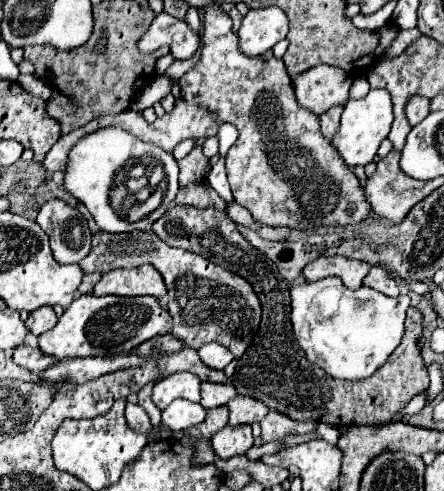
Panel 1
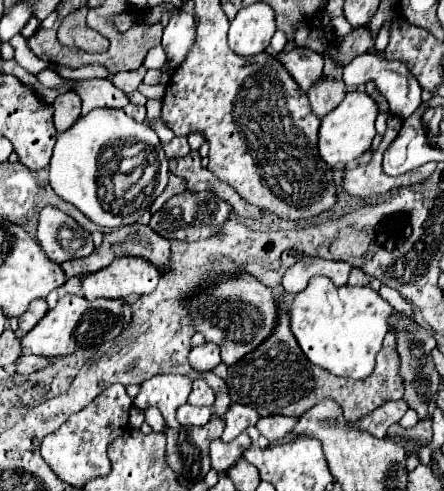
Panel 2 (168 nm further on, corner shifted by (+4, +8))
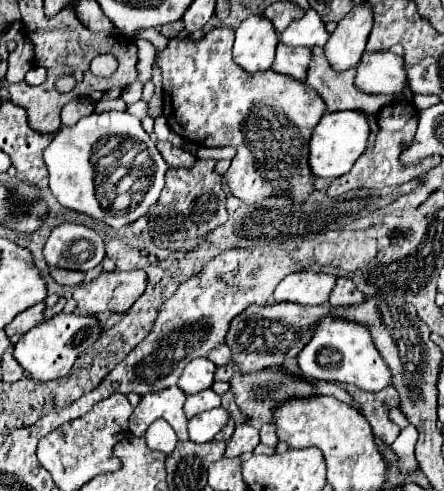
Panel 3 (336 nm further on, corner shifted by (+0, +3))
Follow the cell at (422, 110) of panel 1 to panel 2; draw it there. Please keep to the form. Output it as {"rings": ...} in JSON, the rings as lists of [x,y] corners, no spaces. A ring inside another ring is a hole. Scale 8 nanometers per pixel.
{"rings":[[[362,54],[358,58],[354,58],[346,68],[344,68],[344,82],[348,86],[362,86],[366,82],[374,82],[376,84],[376,90],[388,100],[390,104],[390,112],[400,116],[400,118],[408,118],[412,116],[412,112],[420,106],[420,84],[414,80],[414,76],[410,74],[408,66],[404,62],[398,62],[398,60],[388,60],[380,54]]]}

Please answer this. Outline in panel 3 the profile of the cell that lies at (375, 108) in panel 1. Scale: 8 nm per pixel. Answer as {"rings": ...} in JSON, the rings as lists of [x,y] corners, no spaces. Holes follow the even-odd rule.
{"rings":[[[336,111],[326,113],[316,125],[310,139],[310,169],[316,177],[340,177],[346,175],[356,159],[366,151],[370,137],[368,115],[362,111]]]}

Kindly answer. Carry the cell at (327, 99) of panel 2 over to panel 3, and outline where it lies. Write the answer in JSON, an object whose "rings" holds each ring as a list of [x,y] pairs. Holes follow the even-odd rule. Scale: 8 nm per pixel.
{"rings":[[[314,47],[312,53],[314,59],[310,63],[306,83],[312,85],[312,89],[324,99],[328,113],[364,109],[372,115],[390,103],[390,97],[386,95],[366,95],[354,87],[356,67],[346,69],[346,73],[334,73],[326,61],[326,55],[322,53],[322,47]]]}

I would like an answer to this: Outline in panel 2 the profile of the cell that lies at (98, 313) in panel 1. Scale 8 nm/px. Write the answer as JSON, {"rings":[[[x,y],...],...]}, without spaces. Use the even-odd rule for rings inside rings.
{"rings":[[[66,294],[58,300],[58,304],[46,312],[46,316],[22,338],[22,350],[44,356],[44,358],[62,358],[80,348],[100,346],[106,340],[112,340],[122,332],[124,318],[124,302],[122,300],[84,300],[82,296]]]}

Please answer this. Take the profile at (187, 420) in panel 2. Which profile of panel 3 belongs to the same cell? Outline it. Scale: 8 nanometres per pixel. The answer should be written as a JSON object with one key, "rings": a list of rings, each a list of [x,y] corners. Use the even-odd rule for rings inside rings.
{"rings":[[[216,407],[212,411],[200,413],[200,415],[192,417],[192,419],[188,419],[190,439],[196,441],[196,443],[212,441],[214,435],[226,425],[226,421],[228,421],[228,413],[222,407]]]}

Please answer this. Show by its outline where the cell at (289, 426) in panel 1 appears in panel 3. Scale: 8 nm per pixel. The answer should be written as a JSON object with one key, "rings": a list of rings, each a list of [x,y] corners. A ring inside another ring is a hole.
{"rings":[[[264,423],[260,429],[260,443],[268,445],[268,447],[276,447],[278,445],[278,435],[274,429],[274,423]]]}

